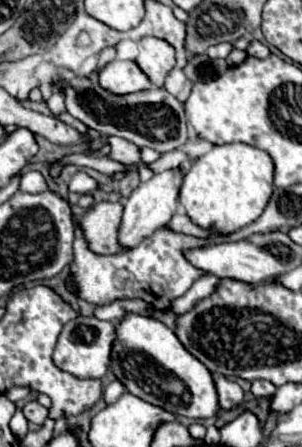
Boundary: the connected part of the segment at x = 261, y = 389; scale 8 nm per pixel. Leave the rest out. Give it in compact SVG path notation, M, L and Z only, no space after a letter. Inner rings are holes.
M255 380L253 386L251 386L251 392L255 396L271 396L275 392L275 386L271 382L267 382L267 380Z

